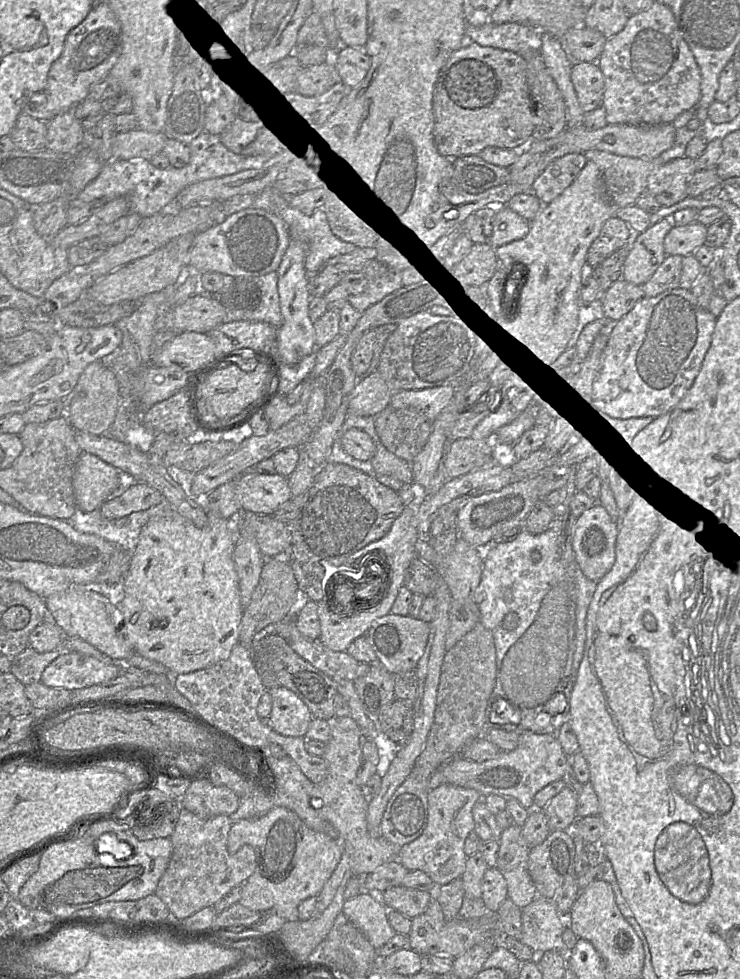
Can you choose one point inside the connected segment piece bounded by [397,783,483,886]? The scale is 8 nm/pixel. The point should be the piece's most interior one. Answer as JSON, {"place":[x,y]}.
{"place":[438,851]}

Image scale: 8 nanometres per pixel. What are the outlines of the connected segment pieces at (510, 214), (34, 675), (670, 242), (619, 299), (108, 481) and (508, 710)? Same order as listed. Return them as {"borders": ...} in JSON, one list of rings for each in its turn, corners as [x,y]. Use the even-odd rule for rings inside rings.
{"borders":[[[[506,205],[499,206],[493,218],[493,231],[489,243],[494,247],[523,239],[530,229],[530,222]]],[[[31,647],[11,658],[10,672],[24,685],[41,680],[45,668],[61,654],[60,650],[39,653]]],[[[694,222],[684,226],[674,226],[664,238],[667,256],[688,256],[705,243],[707,226]]],[[[620,278],[601,294],[604,318],[617,322],[644,297],[643,287]]],[[[82,452],[73,474],[73,490],[78,512],[90,513],[119,492],[122,485],[117,468],[96,455]]],[[[551,528],[539,534],[522,529],[510,541],[486,546],[476,547],[480,550],[483,568],[473,600],[480,611],[480,623],[493,635],[496,650],[495,686],[486,708],[488,719],[498,724],[513,723],[517,725],[515,731],[518,733],[554,733],[553,717],[569,712],[571,692],[585,649],[586,613],[597,582],[582,573],[576,560],[571,562],[567,572],[561,557],[559,535]],[[532,551],[540,553],[538,562],[531,559]],[[509,612],[518,615],[518,625],[513,630],[502,628],[502,620]]]]}

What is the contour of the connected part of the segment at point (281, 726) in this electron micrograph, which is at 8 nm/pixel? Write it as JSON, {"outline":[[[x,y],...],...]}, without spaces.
{"outline":[[[276,687],[267,691],[272,697],[269,725],[283,736],[305,737],[314,719],[307,705],[288,688]]]}

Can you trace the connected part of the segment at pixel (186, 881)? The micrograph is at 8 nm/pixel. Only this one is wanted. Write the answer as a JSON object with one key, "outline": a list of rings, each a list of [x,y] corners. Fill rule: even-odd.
{"outline":[[[181,808],[180,817],[170,836],[173,853],[155,894],[167,905],[171,917],[181,921],[205,907],[213,907],[236,886],[241,886],[255,871],[254,848],[243,845],[235,854],[227,850],[232,818],[218,815],[201,818]]]}

